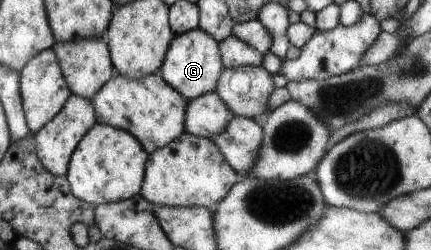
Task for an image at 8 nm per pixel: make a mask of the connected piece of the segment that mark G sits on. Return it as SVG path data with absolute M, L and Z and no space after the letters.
M197 27L173 37L159 73L171 88L174 88L187 101L190 101L203 96L203 94L215 92L223 69L224 64L219 42L211 34Z

